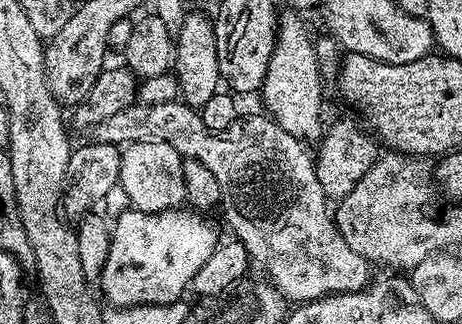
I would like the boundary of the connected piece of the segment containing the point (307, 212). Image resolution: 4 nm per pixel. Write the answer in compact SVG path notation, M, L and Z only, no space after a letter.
M181 101L168 102L166 104L144 104L135 102L134 106L128 109L120 109L120 113L112 113L112 117L108 117L96 128L96 139L100 143L113 143L115 145L141 145L143 143L166 143L172 149L176 149L176 153L180 153L183 159L195 159L202 162L211 173L216 176L217 183L220 184L220 193L222 194L222 202L220 204L220 215L226 218L226 223L231 227L233 238L239 239L244 245L244 249L248 249L251 260L255 264L258 263L266 270L266 275L269 282L281 293L282 298L294 305L310 303L313 299L323 299L326 295L345 295L352 291L365 291L368 284L371 282L370 276L371 264L367 262L364 256L358 256L353 252L348 243L344 241L341 234L338 232L338 227L335 223L335 216L332 214L331 208L328 206L328 200L324 189L320 185L320 181L316 177L316 169L314 168L315 156L306 152L307 144L301 139L292 136L285 132L280 125L274 122L265 114L250 115L240 117L226 131L213 131L208 129L208 125L204 125L201 114L195 108L189 107L187 103Z

